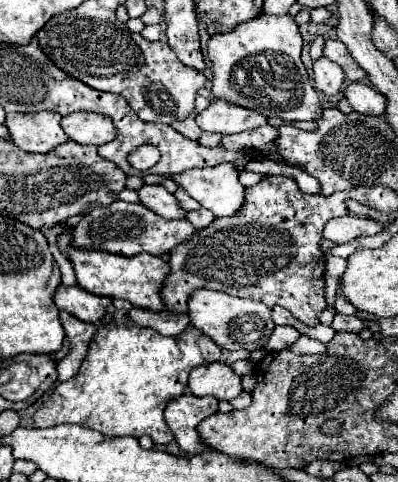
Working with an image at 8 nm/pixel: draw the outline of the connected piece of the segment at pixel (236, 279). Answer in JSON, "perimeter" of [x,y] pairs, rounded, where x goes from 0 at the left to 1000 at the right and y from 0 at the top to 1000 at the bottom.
{"perimeter":[[[661,365],[651,382],[616,390],[616,419],[611,432],[580,452],[545,452],[530,469],[510,477],[490,477],[480,498],[440,510],[425,523],[425,552],[430,568],[410,598],[410,622],[425,635],[425,647],[470,647],[470,618],[480,606],[500,598],[570,606],[601,618],[631,618],[671,631],[686,639],[691,631],[721,639],[746,664],[771,676],[796,672],[796,651],[822,639],[817,627],[817,531],[807,523],[807,494],[812,473],[832,452],[867,448],[872,427],[867,415],[877,411],[877,394],[847,398],[837,407],[776,407],[761,402],[736,369],[721,365]]]}

